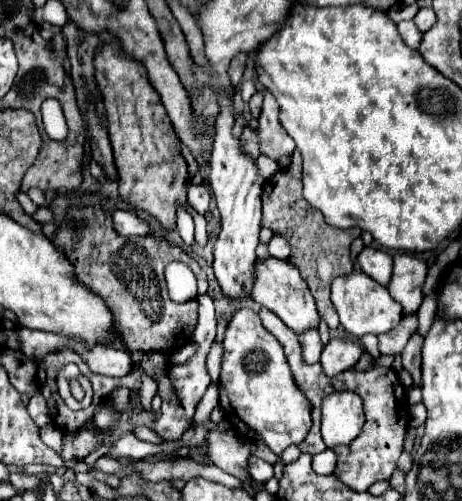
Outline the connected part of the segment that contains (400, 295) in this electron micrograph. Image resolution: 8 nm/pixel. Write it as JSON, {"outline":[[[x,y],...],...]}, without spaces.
{"outline":[[[412,254],[394,256],[394,274],[388,284],[390,296],[402,304],[404,314],[416,314],[422,304],[422,286],[428,274],[424,260]]]}

